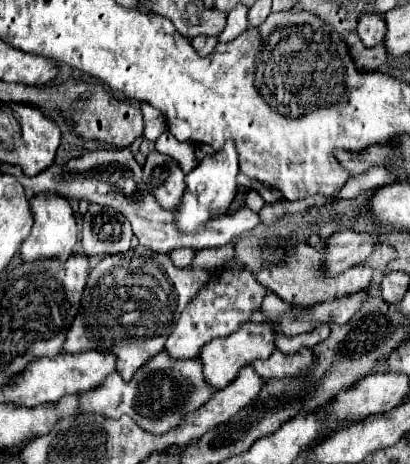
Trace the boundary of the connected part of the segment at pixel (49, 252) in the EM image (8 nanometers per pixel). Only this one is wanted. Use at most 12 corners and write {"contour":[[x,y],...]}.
{"contour":[[52,193],[30,197],[32,233],[22,261],[74,253],[76,219],[70,203]]}

